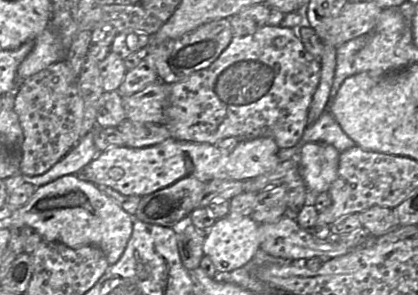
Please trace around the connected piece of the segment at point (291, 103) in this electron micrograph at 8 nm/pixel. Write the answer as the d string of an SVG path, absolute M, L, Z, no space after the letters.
M266 24L252 35L245 35L245 37L234 36L229 46L209 67L192 73L183 81L171 84L168 104L166 105L164 110L164 125L169 130L173 138L181 141L188 141L193 143L208 143L215 145L219 141L228 137L235 137L239 140L268 137L274 139L280 149L291 148L299 142L304 130L308 126L307 117L309 107L313 95L319 84L320 73L320 60L306 50L297 33L297 29L284 28L281 26L271 26Z

